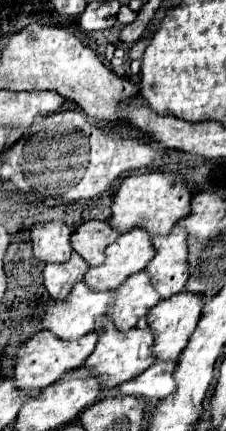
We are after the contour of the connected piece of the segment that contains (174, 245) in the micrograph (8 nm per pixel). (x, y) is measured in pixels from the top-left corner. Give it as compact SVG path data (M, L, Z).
M176 225L168 235L152 237L152 245L156 255L146 265L146 273L160 297L170 299L184 291L188 281L188 245L184 227Z

